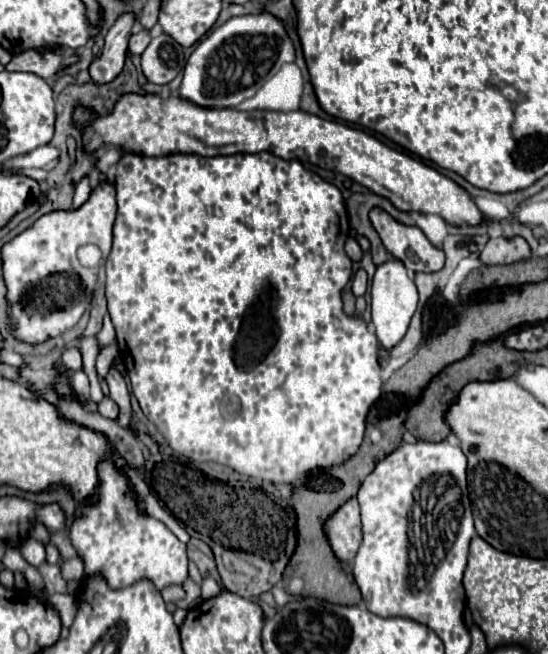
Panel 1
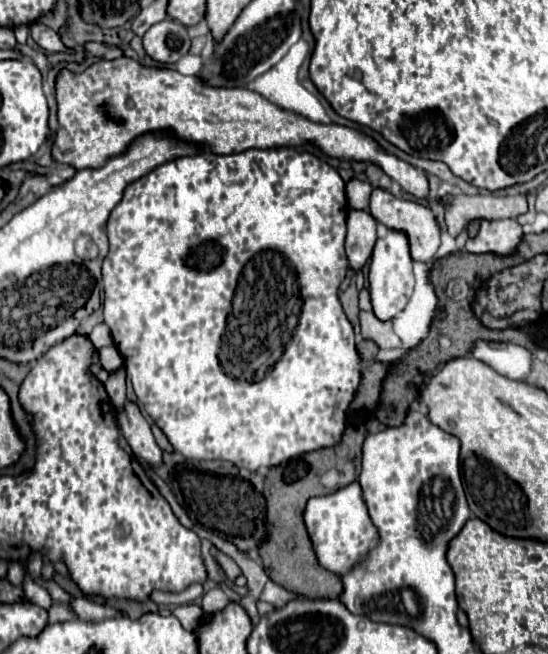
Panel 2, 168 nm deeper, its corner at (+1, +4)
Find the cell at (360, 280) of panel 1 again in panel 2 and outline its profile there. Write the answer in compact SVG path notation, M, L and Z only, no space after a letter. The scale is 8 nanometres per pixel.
M350 210L348 234L346 234L346 256L350 268L358 272L372 254L376 242L376 220L364 210Z

